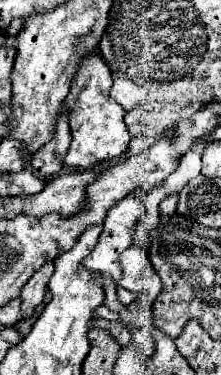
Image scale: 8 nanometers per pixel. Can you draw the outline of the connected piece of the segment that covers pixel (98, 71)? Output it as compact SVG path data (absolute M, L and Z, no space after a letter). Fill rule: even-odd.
M93 53L81 59L77 73L71 79L71 91L65 97L65 105L69 107L69 127L71 127L71 147L65 155L65 165L91 169L95 163L117 159L127 151L127 143L131 135L123 123L125 109L109 97L111 85L113 85L111 71L99 55Z

